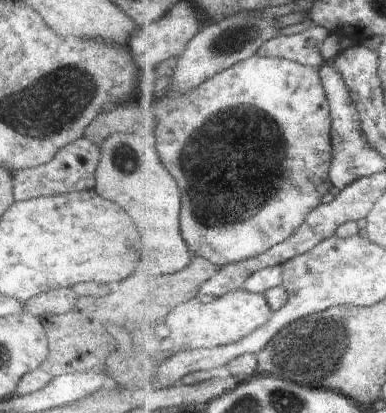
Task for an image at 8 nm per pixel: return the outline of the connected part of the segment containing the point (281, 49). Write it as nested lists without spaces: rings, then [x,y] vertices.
[[[317,26],[297,35],[281,35],[263,45],[258,54],[299,61],[321,70],[327,62],[321,46],[332,34],[328,28]]]

